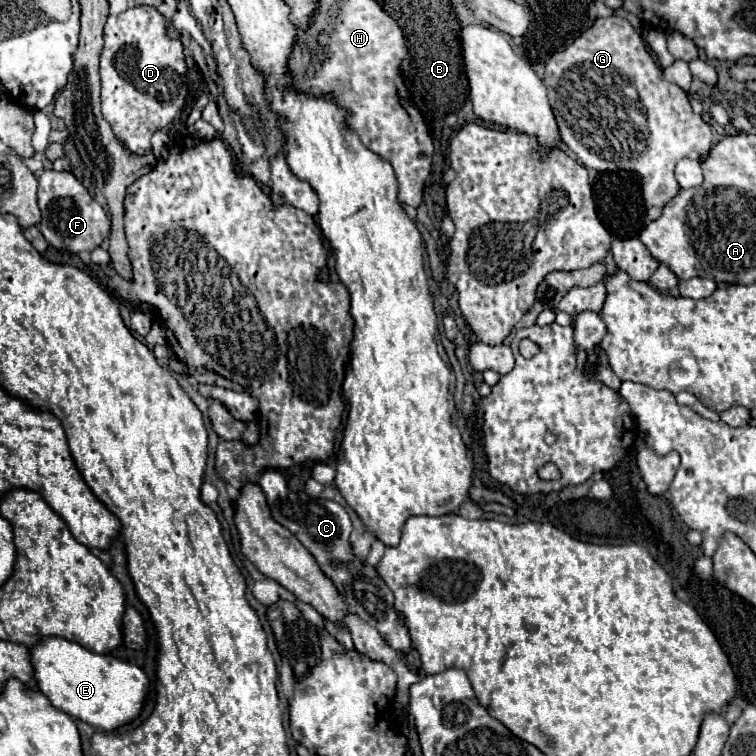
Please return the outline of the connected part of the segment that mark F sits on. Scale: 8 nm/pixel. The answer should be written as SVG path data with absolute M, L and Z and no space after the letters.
M43 170L39 176L39 208L43 214L41 232L45 240L57 250L69 250L73 254L93 252L109 238L111 220L107 218L101 204L91 198L87 188L71 172Z

